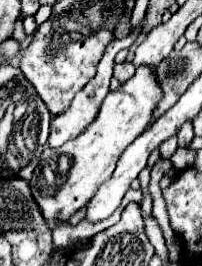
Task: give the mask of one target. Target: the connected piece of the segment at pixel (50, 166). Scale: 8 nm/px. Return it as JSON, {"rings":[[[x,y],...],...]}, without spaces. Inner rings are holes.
{"rings":[[[138,66],[130,80],[108,92],[96,120],[76,140],[70,140],[60,148],[46,148],[42,152],[40,164],[36,166],[36,172],[28,184],[48,222],[68,220],[76,210],[90,202],[90,198],[96,194],[96,188],[100,188],[100,184],[112,176],[126,146],[132,144],[132,140],[152,122],[152,114],[162,94],[164,92],[160,88],[156,70],[150,66]],[[60,158],[68,158],[68,170],[64,172],[58,172]]]}

